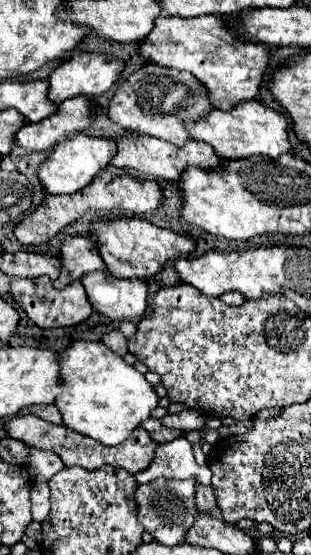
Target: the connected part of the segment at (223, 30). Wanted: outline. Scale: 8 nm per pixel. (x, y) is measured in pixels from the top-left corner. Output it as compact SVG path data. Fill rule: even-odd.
M158 16L152 32L138 44L138 54L152 64L192 72L208 90L214 108L230 110L242 100L254 100L268 62L268 46L246 44L234 38L226 18L220 16Z

